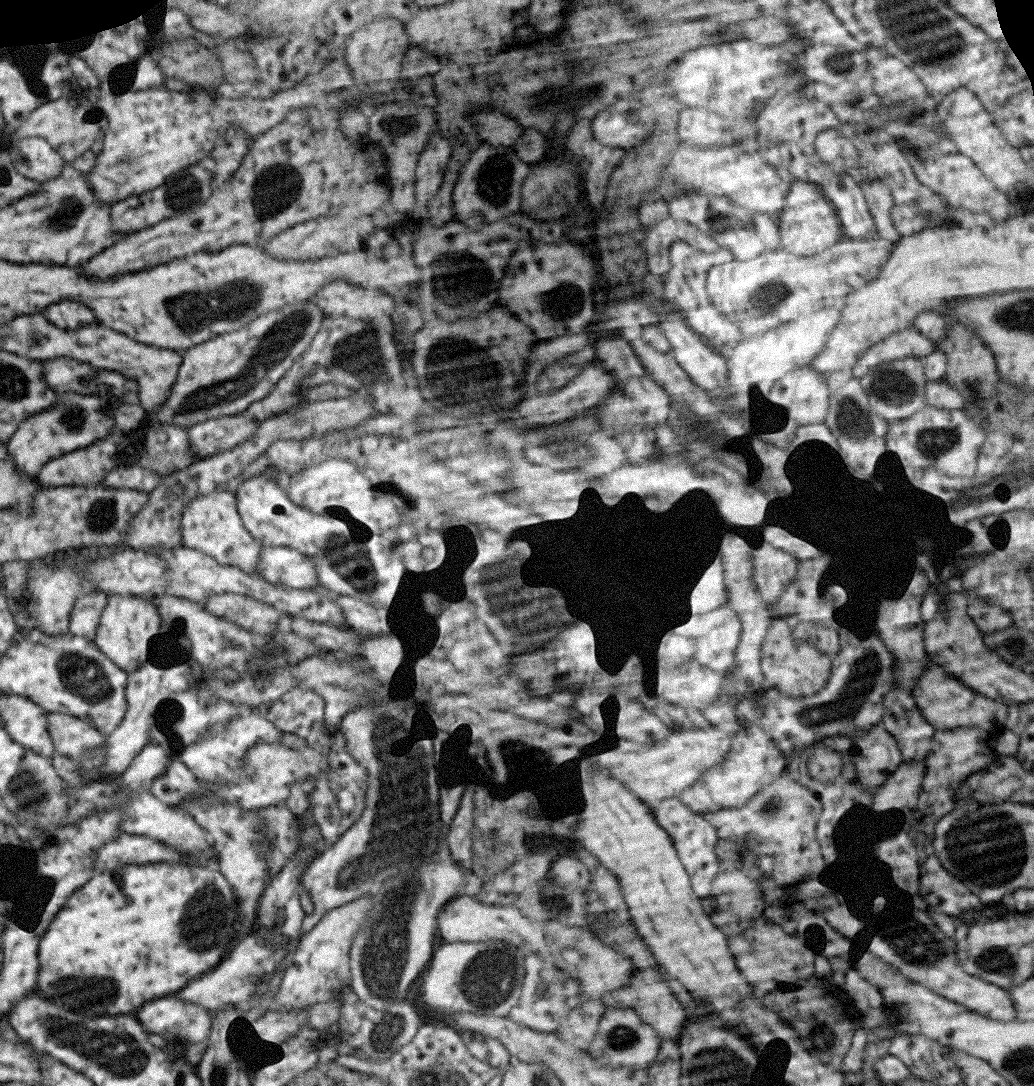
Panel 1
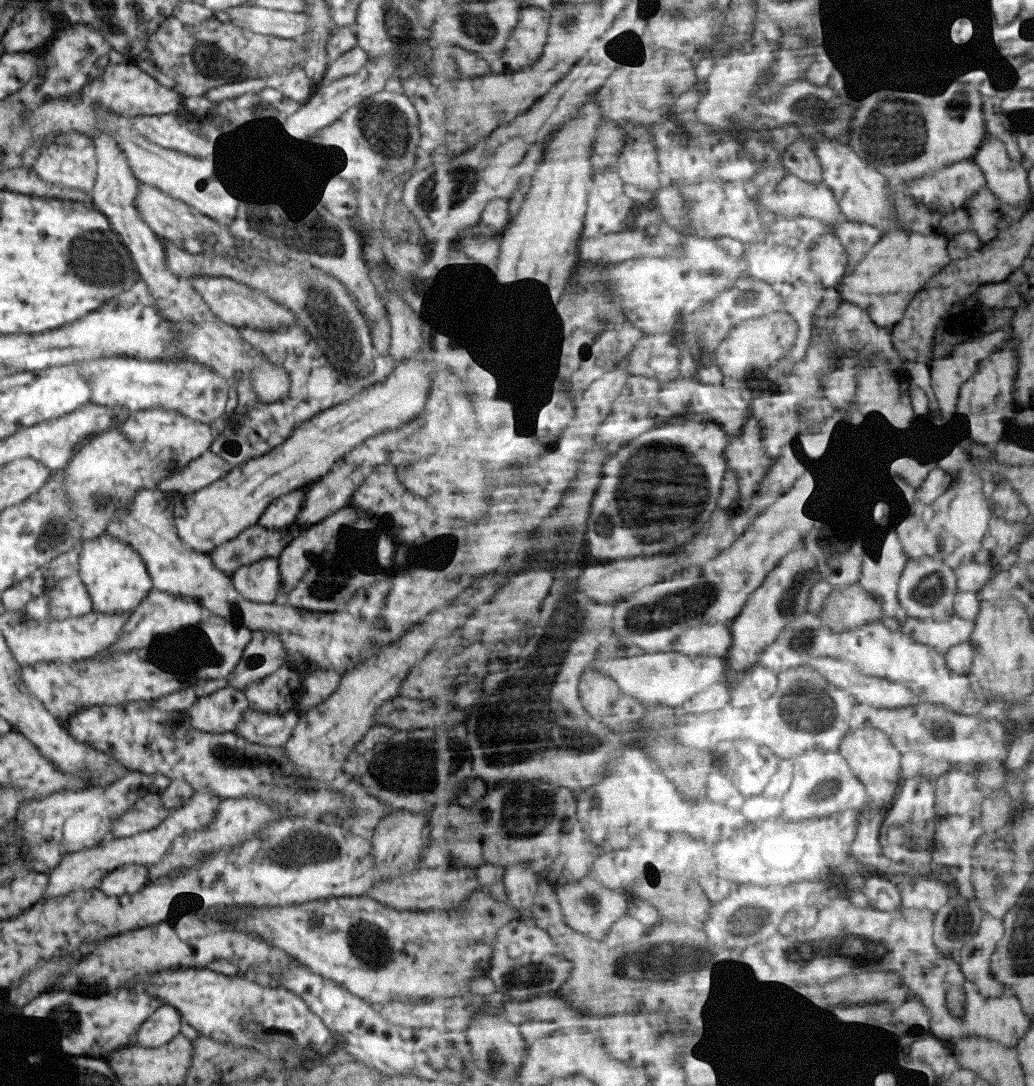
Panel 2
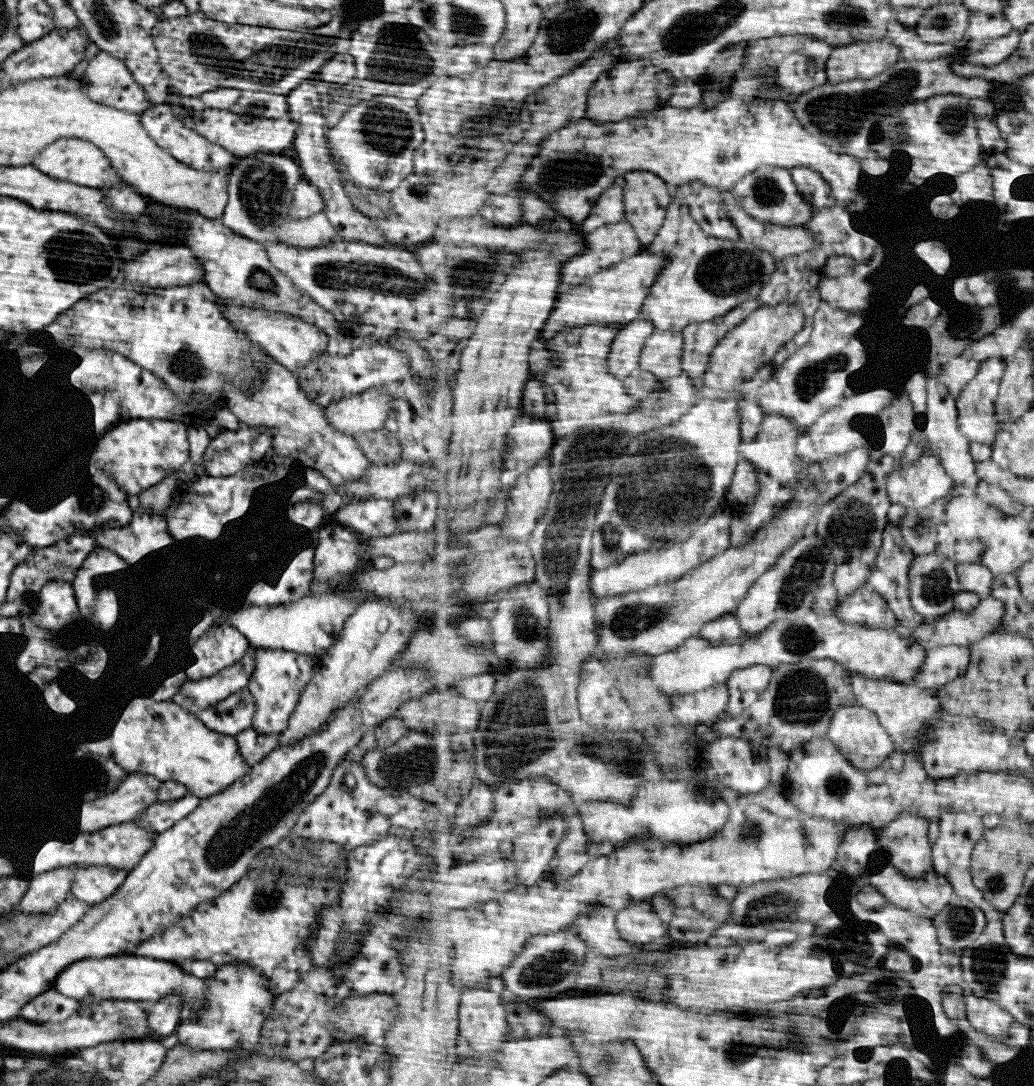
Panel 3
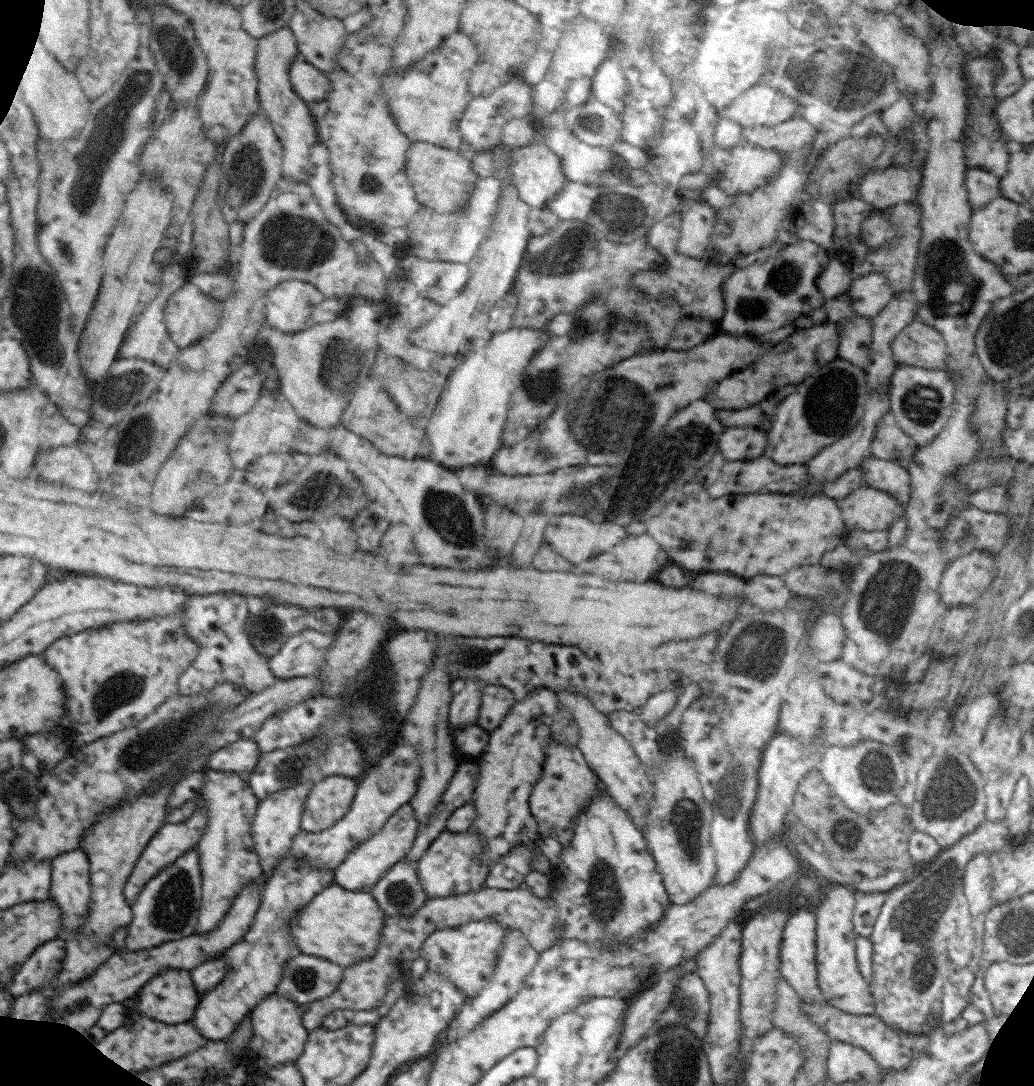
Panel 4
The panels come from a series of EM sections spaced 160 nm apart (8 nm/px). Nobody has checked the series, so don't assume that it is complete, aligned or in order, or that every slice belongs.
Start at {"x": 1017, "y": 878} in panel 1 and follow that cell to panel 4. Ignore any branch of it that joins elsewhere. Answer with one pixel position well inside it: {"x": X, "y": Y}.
{"x": 1008, "y": 232}

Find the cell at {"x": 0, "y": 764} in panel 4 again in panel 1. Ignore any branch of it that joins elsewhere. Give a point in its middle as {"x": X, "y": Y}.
{"x": 33, "y": 156}

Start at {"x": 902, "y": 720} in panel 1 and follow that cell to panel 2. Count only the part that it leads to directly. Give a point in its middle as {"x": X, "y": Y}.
{"x": 859, "y": 239}

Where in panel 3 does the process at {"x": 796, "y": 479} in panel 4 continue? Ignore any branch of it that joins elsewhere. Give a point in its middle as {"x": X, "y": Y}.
{"x": 626, "y": 356}

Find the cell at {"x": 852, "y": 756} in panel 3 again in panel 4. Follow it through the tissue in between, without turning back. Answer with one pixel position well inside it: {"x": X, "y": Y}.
{"x": 443, "y": 178}

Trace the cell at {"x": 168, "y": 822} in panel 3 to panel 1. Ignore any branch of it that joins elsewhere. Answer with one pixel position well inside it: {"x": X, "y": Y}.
{"x": 64, "y": 375}

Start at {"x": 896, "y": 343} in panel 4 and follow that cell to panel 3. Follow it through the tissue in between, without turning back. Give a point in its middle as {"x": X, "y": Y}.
{"x": 813, "y": 187}

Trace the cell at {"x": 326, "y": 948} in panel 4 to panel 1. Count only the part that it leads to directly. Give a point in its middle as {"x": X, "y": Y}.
{"x": 127, "y": 626}

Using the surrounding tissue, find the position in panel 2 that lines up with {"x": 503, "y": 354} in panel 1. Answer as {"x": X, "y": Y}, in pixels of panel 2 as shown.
{"x": 552, "y": 729}

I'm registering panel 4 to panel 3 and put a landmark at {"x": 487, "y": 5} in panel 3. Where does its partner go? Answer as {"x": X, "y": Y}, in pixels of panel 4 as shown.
{"x": 1027, "y": 714}

